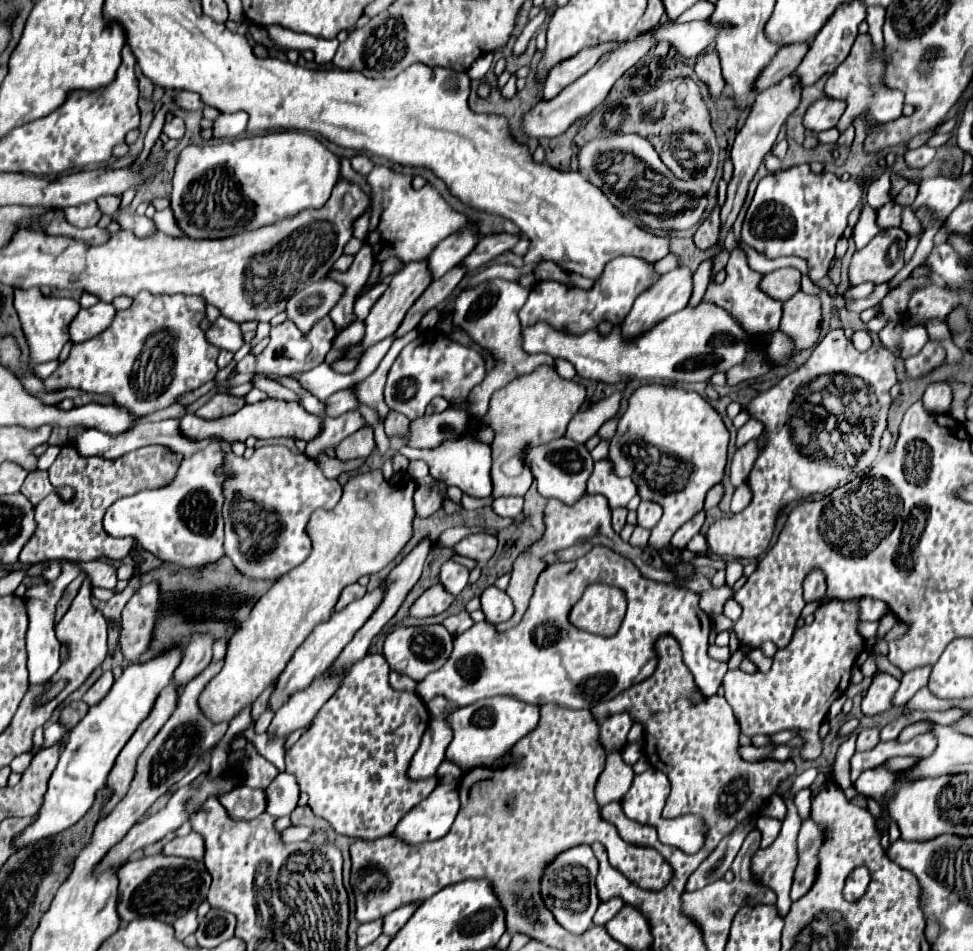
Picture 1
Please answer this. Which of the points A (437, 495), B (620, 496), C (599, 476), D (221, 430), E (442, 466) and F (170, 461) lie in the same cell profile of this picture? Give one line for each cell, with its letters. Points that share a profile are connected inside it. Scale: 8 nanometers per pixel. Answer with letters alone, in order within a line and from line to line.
A
B C
D
E
F

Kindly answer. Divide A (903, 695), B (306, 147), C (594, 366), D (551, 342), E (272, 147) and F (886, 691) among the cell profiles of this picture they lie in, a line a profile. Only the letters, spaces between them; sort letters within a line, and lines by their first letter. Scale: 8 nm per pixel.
A
B E
C D
F

